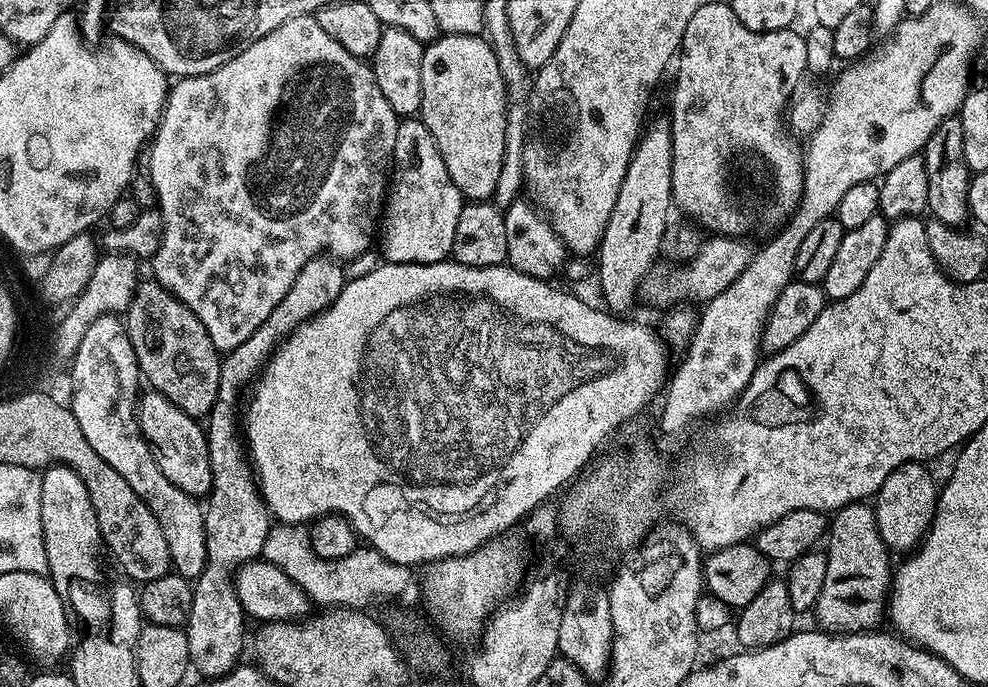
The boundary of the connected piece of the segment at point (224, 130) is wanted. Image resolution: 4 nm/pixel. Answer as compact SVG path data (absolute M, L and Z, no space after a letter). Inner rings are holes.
M315 15L290 18L282 22L278 30L270 30L266 38L258 38L254 46L242 50L238 58L230 58L230 62L218 66L218 70L177 79L169 87L164 113L160 115L160 125L156 127L146 152L146 171L154 182L156 203L164 200L164 196L236 196L236 200L212 200L212 204L196 204L196 212L188 212L188 220L196 220L196 228L168 228L168 232L162 230L162 246L158 246L158 254L150 261L151 275L162 287L170 290L170 294L174 294L186 306L190 306L190 310L194 310L198 322L206 326L210 342L214 342L221 354L230 353L242 346L242 342L246 342L246 338L250 338L250 334L254 334L254 330L258 330L258 326L262 326L262 322L270 318L274 306L278 306L278 302L286 298L286 290L294 286L298 270L302 270L302 266L306 266L310 258L331 254L347 262L373 247L384 211L386 177L392 167L400 122L401 117L396 115L394 106L390 106L382 90L378 90L371 63L350 54L346 46L334 42L334 38L330 38L330 34L326 34L326 30L318 26ZM244 196L268 196L268 208L264 208L264 204L256 204L256 200L244 200ZM248 204L252 204L252 212L260 212L260 216L252 216L252 220L248 220ZM256 220L268 220L268 228L256 228Z

